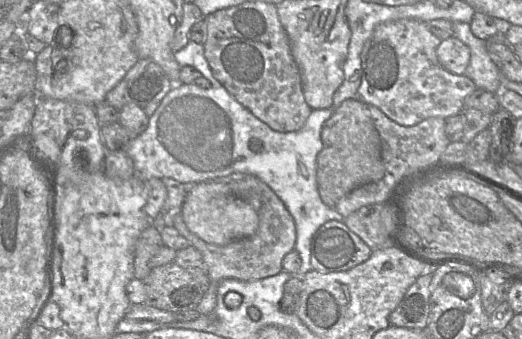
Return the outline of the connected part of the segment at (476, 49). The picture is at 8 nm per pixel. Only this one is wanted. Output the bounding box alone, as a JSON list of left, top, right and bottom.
[452,21,502,93]

